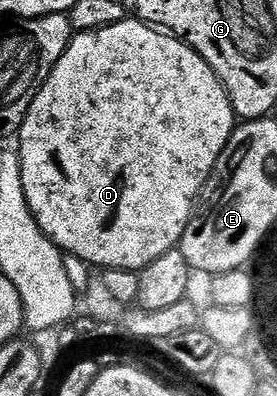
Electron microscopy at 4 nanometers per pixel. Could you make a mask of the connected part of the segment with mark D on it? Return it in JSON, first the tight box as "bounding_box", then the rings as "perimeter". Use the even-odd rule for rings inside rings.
{"bounding_box":[18,18,238,273],"perimeter":[[[125,18],[122,22],[106,26],[102,30],[75,33],[72,41],[68,43],[66,54],[62,54],[50,78],[46,78],[42,90],[38,90],[18,133],[20,173],[26,202],[40,229],[56,243],[57,248],[85,260],[90,266],[96,267],[97,264],[100,270],[120,268],[123,272],[139,273],[147,264],[179,245],[189,220],[194,216],[192,203],[200,191],[200,195],[205,191],[209,183],[208,175],[215,170],[216,163],[222,160],[224,147],[227,146],[237,124],[238,117],[232,110],[228,91],[216,77],[216,71],[177,36],[135,18]]]}

